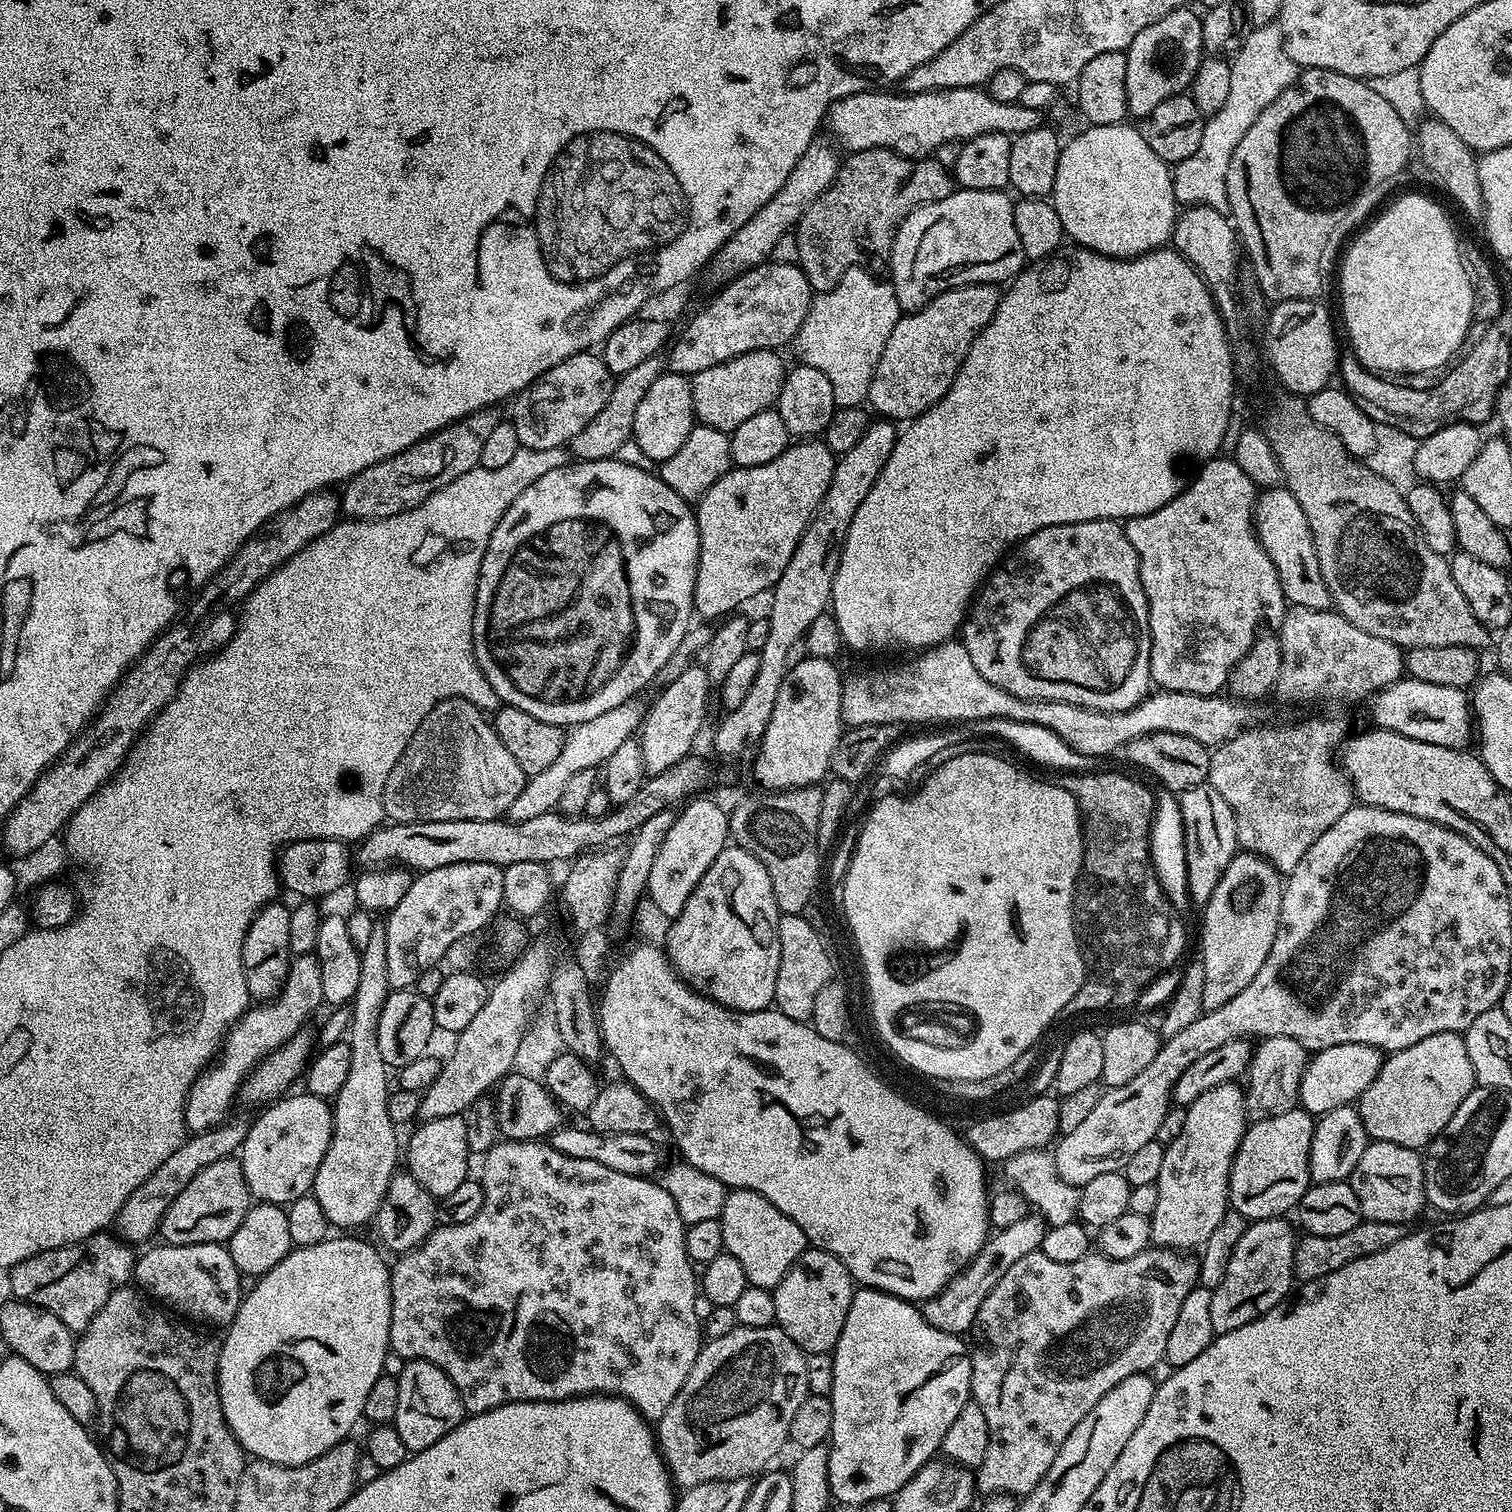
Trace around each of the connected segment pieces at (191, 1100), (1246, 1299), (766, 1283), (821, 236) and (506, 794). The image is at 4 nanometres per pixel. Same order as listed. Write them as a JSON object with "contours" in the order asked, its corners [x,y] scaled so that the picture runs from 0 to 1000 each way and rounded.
{"contours":[[[[209,632],[196,632],[190,640],[188,654],[184,659],[177,663],[170,663],[156,675],[148,687],[144,700],[138,704],[128,716],[122,732],[122,741],[125,749],[129,750],[142,746],[148,743],[151,735],[157,728],[159,718],[178,696],[184,694],[192,685],[196,685],[209,669],[209,666],[214,664],[213,657],[213,642]]],[[[849,806],[829,807],[823,812],[821,819],[819,819],[819,824],[816,824],[816,829],[811,837],[808,848],[802,853],[800,877],[802,882],[819,880],[819,877],[829,874],[843,864],[849,862],[855,854],[856,827],[858,815],[851,808]]],[[[487,786],[482,788],[476,805],[478,811],[479,827],[483,829],[493,840],[493,845],[498,852],[513,852],[515,848],[525,837],[525,835],[535,825],[528,808],[525,808],[515,798],[509,796],[499,787]]],[[[573,98],[560,104],[562,106],[556,108],[556,114],[550,124],[546,125],[545,128],[536,135],[525,151],[528,160],[528,174],[533,181],[538,194],[540,194],[549,192],[557,184],[559,179],[567,177],[571,173],[569,172],[571,169],[589,167],[593,153],[599,142],[610,135],[620,134],[631,126],[630,117],[616,104],[604,108],[601,104],[595,103],[588,98]]],[[[305,460],[295,462],[279,475],[279,480],[274,483],[274,488],[269,493],[266,501],[261,504],[258,515],[255,515],[254,538],[263,545],[295,544],[296,542],[329,542],[335,538],[337,530],[347,522],[347,512],[340,504],[337,496],[332,493],[323,474]]]]}

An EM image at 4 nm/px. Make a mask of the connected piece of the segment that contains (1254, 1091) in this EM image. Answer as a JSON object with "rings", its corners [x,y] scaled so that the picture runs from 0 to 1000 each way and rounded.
{"rings":[[[839,685],[830,691],[828,701],[824,707],[824,722],[823,731],[825,734],[826,741],[839,741],[841,738],[851,737],[858,732],[860,726],[860,716],[862,712],[862,706],[865,704],[866,696],[856,687]]]}

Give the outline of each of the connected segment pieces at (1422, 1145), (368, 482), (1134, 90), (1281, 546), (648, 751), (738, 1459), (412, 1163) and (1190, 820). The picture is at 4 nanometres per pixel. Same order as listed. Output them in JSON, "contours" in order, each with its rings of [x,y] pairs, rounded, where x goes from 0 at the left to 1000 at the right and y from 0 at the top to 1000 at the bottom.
{"contours":[[[[964,683],[946,684],[946,687],[940,687],[940,689],[935,689],[935,692],[920,696],[916,700],[911,708],[911,713],[909,713],[909,716],[906,716],[905,720],[899,724],[898,732],[901,745],[903,745],[905,755],[913,754],[937,761],[944,760],[949,751],[958,744],[959,739],[962,739],[970,724],[972,724],[976,719],[975,705],[972,705],[972,697],[970,697],[968,685]]],[[[327,269],[320,270],[313,273],[313,275],[306,276],[298,280],[298,282],[284,287],[281,291],[277,291],[274,295],[239,311],[233,317],[227,321],[226,326],[224,327],[226,339],[233,344],[258,343],[261,340],[266,340],[269,336],[276,335],[282,328],[286,328],[290,324],[292,324],[292,321],[298,321],[300,316],[306,316],[306,313],[313,311],[317,308],[321,289],[327,285],[327,282],[332,280],[332,275],[328,272],[330,272]]],[[[784,4],[774,7],[774,9],[766,12],[761,17],[758,17],[758,20],[753,21],[750,25],[750,28],[747,28],[747,30],[745,32],[745,67],[747,77],[758,78],[762,75],[763,70],[771,67],[771,65],[776,65],[788,59],[788,52],[797,34],[795,30],[794,11],[790,11],[787,5]]],[[[849,321],[835,323],[831,331],[829,346],[833,360],[837,364],[837,366],[840,366],[843,377],[845,377],[850,397],[858,402],[880,403],[881,394],[880,390],[877,390],[877,385],[872,376],[869,356],[866,353],[864,340],[861,340],[861,335],[858,335],[858,329],[856,329],[856,327],[853,327],[853,324]]],[[[468,441],[452,442],[440,454],[439,458],[432,464],[431,469],[429,468],[427,470],[422,485],[427,511],[440,511],[458,497],[458,491],[468,471],[468,454]]],[[[487,877],[485,880],[483,880],[483,882],[470,884],[464,891],[462,898],[459,901],[454,914],[451,914],[451,917],[447,920],[446,927],[443,927],[443,930],[439,931],[438,938],[433,944],[437,962],[439,964],[439,968],[442,970],[442,975],[444,978],[445,982],[448,985],[453,985],[467,980],[472,980],[473,979],[497,978],[501,975],[505,974],[510,969],[508,968],[518,959],[519,955],[520,958],[522,954],[521,946],[522,946],[522,940],[525,938],[525,935],[527,934],[528,929],[535,923],[536,921],[533,917],[533,896],[517,878],[513,877],[509,878],[490,878]]],[[[306,737],[287,739],[280,741],[278,746],[270,754],[270,770],[269,774],[276,779],[278,784],[286,791],[293,792],[298,790],[302,784],[310,780],[310,767],[311,763],[308,754],[308,741]]],[[[798,517],[780,524],[779,528],[783,547],[786,591],[788,592],[789,599],[796,599],[800,591],[803,591],[803,586],[806,586],[811,573],[813,573],[819,563],[816,536]]]]}

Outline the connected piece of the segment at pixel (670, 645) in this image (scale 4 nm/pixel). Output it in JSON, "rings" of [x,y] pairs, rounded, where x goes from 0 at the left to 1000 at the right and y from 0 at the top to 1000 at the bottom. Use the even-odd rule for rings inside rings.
{"rings":[[[405,303],[403,304],[381,304],[373,307],[369,311],[364,311],[356,315],[353,320],[348,321],[348,324],[345,324],[345,327],[343,327],[343,329],[340,329],[337,337],[335,337],[332,345],[329,345],[329,348],[321,361],[321,366],[319,369],[316,390],[313,398],[313,417],[312,417],[313,419],[313,433],[316,435],[316,440],[319,440],[319,446],[321,446],[321,451],[324,451],[324,454],[327,454],[327,459],[329,459],[331,466],[337,466],[343,470],[348,470],[348,472],[353,472],[353,475],[362,479],[380,480],[385,478],[390,478],[390,475],[396,475],[396,472],[401,472],[401,470],[406,470],[406,467],[416,465],[420,461],[418,460],[420,458],[425,457],[444,438],[444,433],[449,430],[450,425],[452,425],[452,420],[455,418],[455,412],[459,410],[458,396],[459,396],[459,385],[460,384],[460,372],[462,368],[463,356],[462,356],[462,348],[460,347],[460,339],[458,334],[448,327],[446,327],[446,324],[443,324],[443,321],[440,321],[433,312],[428,312],[427,310],[423,310],[421,307],[415,307],[413,303]],[[415,407],[418,407],[418,427],[416,427],[415,432],[413,433],[413,437],[410,439],[410,410],[414,409]]]}

